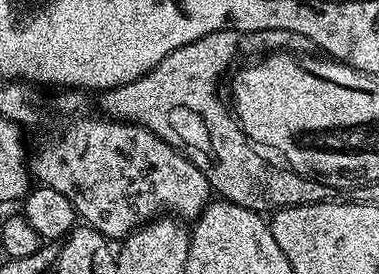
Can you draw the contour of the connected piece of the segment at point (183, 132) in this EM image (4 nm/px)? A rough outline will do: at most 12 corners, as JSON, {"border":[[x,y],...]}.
{"border":[[214,30],[102,91],[106,117],[149,128],[220,199],[293,208],[278,170],[215,91],[239,50],[311,52],[288,30]]}

